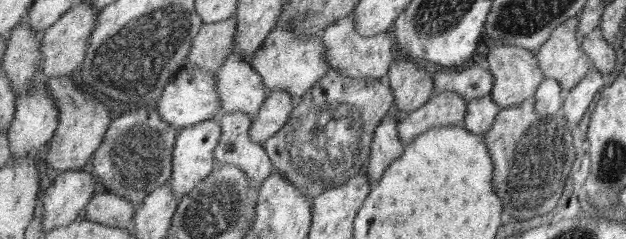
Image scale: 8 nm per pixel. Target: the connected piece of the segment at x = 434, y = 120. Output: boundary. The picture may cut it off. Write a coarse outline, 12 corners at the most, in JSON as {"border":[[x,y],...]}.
{"border":[[434,94],[399,124],[401,142],[433,128],[460,125],[467,99]]}

